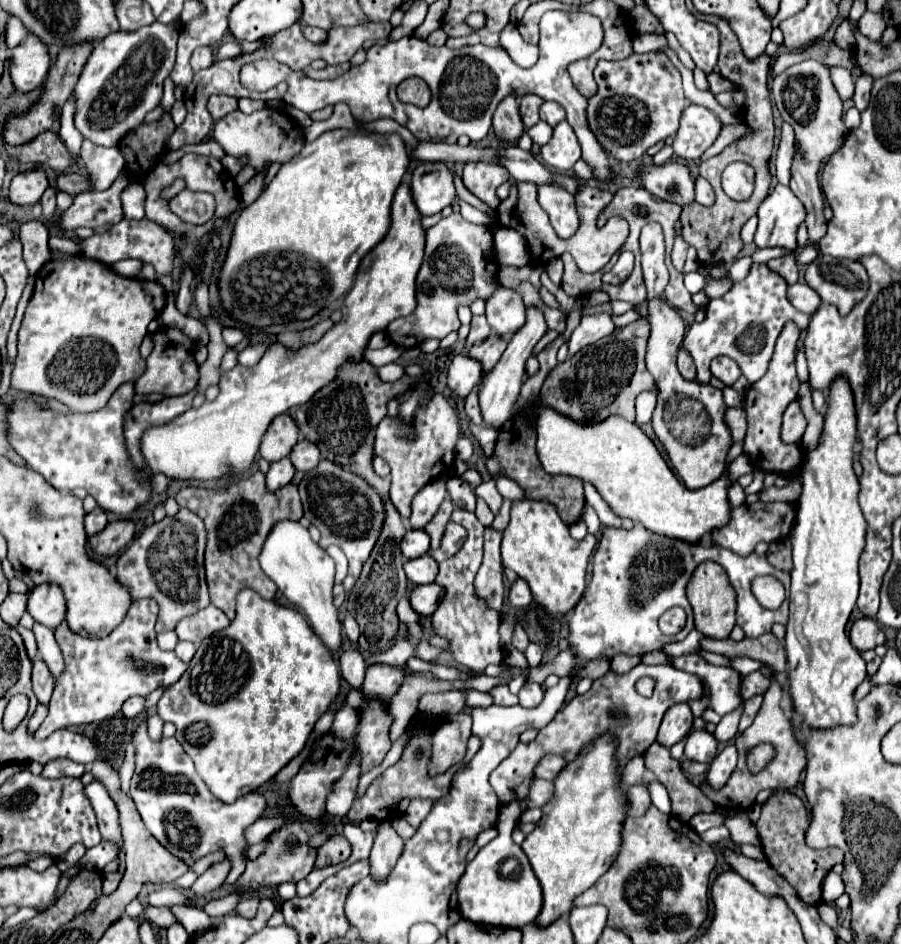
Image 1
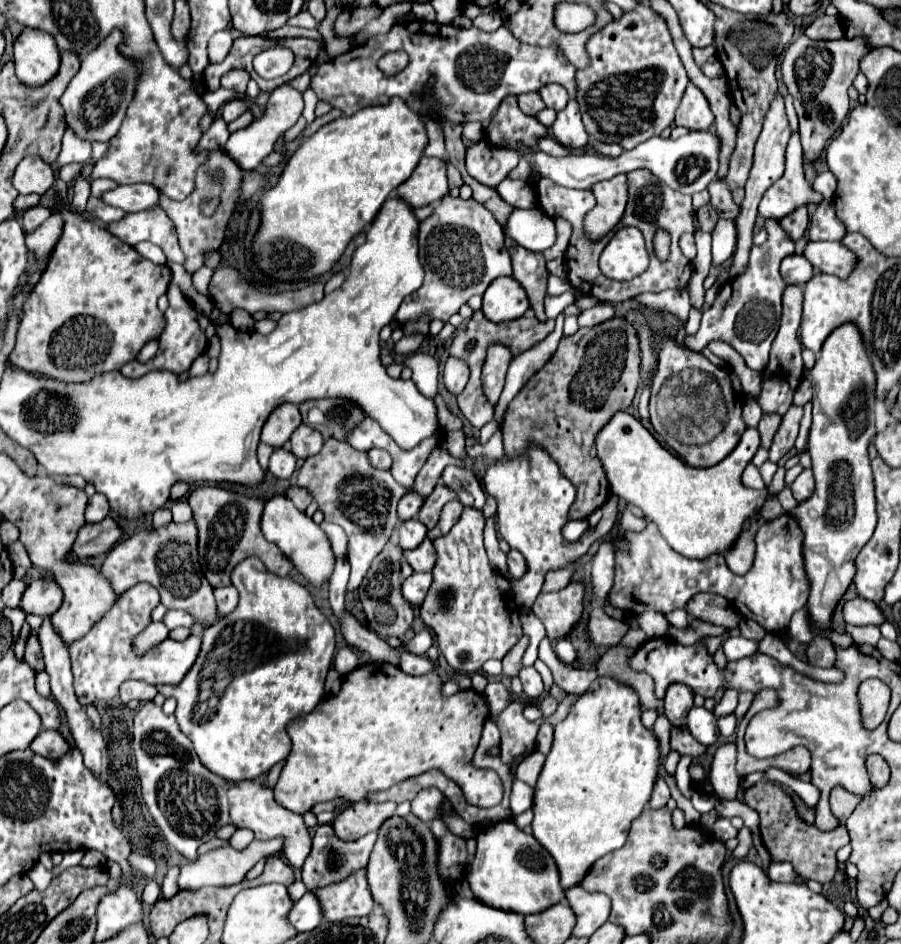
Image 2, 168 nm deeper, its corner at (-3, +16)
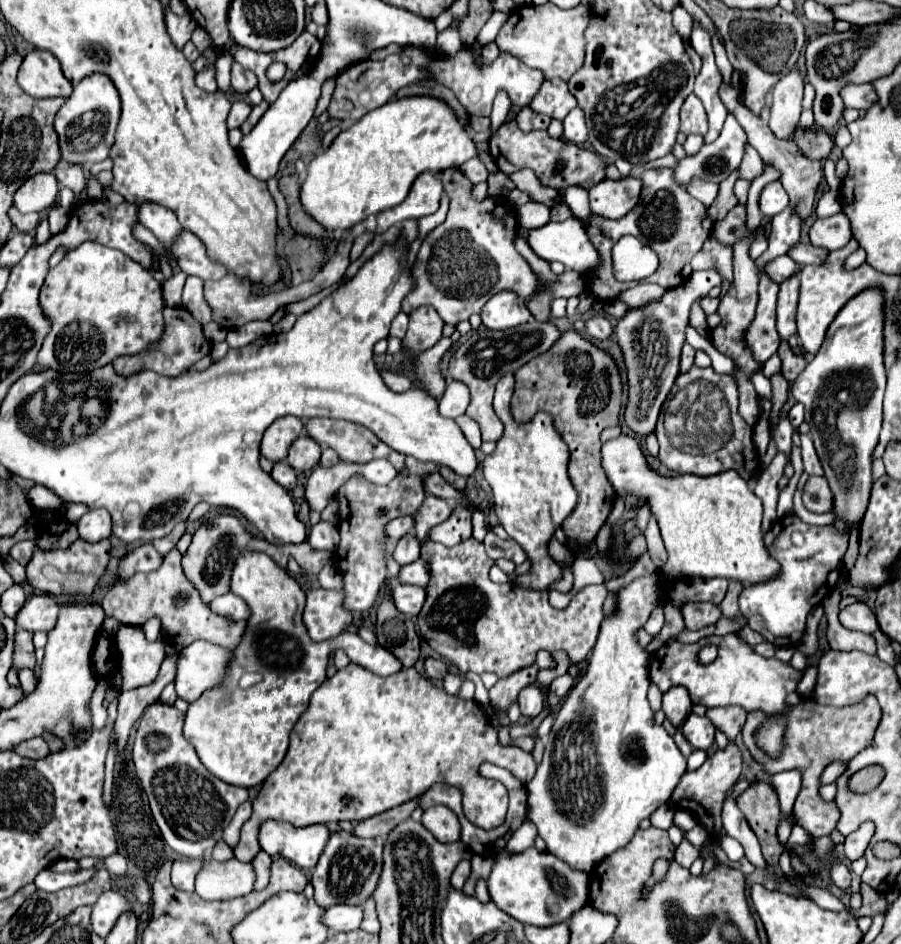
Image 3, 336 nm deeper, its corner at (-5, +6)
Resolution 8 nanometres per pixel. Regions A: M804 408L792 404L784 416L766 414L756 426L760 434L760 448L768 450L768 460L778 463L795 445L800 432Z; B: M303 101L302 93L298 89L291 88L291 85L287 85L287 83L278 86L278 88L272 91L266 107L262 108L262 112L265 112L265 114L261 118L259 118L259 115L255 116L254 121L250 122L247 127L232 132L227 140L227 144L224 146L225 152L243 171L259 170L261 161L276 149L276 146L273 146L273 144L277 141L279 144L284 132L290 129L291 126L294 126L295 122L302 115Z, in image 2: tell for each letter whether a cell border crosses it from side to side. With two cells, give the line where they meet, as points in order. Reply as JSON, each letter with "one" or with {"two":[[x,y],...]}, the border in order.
{"A":{"two":[[782,417],[775,433],[768,449]]},"B":"one"}

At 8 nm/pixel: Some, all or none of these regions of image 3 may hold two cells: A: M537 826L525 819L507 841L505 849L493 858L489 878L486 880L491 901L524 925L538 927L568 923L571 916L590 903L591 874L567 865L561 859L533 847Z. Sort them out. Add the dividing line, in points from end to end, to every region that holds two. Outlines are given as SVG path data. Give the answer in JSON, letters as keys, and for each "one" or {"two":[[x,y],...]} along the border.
{"A":{"two":[[534,847],[511,854],[502,850]]}}

